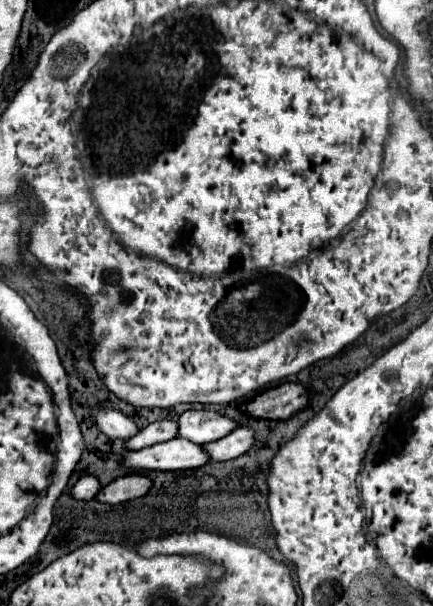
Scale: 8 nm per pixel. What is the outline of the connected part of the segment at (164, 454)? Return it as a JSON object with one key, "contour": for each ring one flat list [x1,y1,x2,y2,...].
{"contour":[[174,438,124,454,124,464,136,470,190,470,208,462,210,456,204,452,204,448,200,444,186,442,184,438]]}

